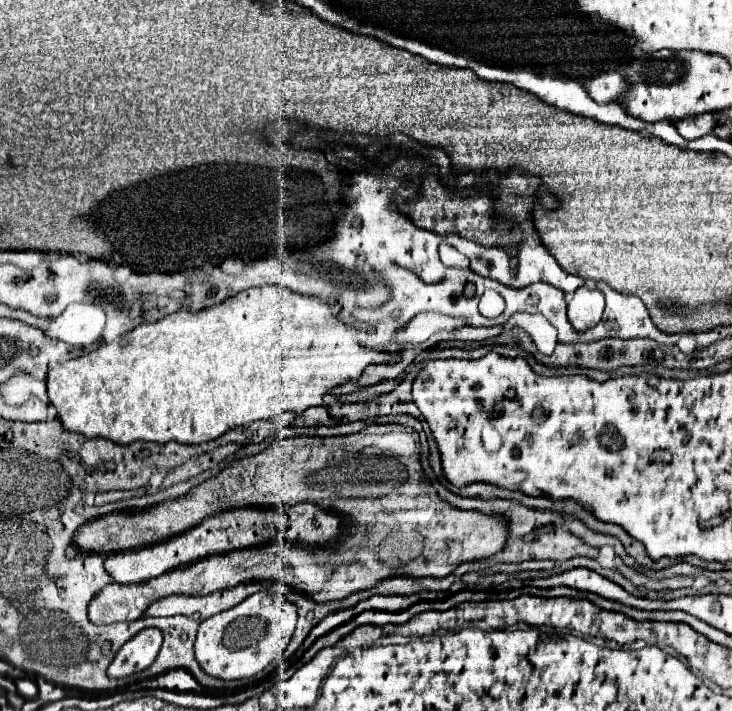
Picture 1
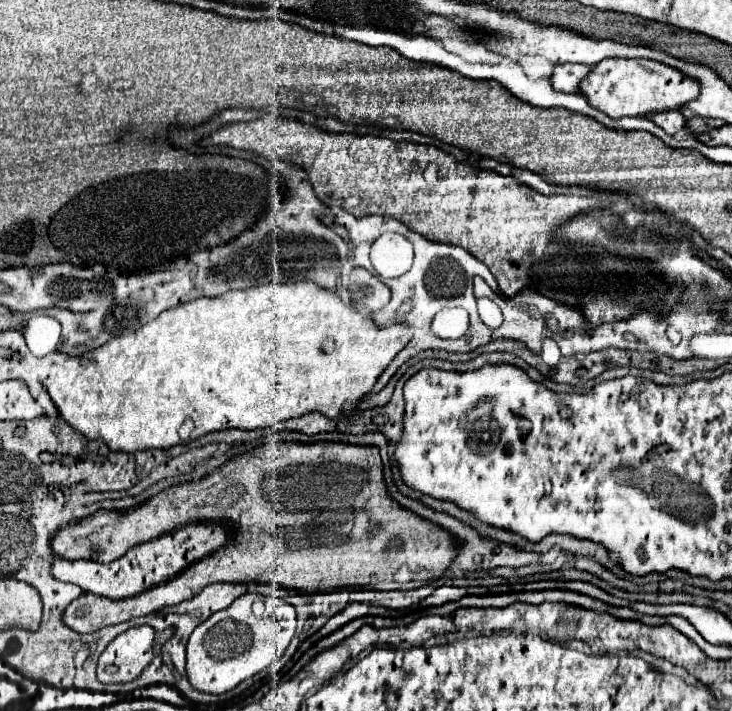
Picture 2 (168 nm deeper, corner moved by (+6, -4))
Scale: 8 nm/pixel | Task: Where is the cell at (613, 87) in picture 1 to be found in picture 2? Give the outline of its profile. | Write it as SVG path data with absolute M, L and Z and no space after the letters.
M560 63L554 65L554 71L550 75L550 85L556 91L564 93L578 93L578 83L588 75L590 67L578 65L578 63Z

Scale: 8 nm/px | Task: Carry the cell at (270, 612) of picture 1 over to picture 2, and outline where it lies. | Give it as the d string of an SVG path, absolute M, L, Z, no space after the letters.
M246 593L230 607L216 611L200 623L186 647L186 675L190 685L202 693L226 693L238 683L264 671L282 657L296 631L296 611L278 597Z

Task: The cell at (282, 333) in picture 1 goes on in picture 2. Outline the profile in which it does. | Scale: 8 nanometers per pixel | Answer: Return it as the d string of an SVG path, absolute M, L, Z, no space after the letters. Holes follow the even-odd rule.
M294 281L294 283L266 283L258 287L250 287L244 291L226 291L222 297L202 297L184 305L178 305L174 309L168 309L160 313L156 319L144 323L136 333L120 335L110 339L106 345L96 347L88 353L82 353L78 357L62 357L58 363L54 363L48 371L42 375L42 383L46 391L50 393L52 401L60 409L60 415L86 439L102 439L112 451L142 451L142 449L168 449L186 441L192 441L196 437L202 437L210 431L222 431L222 429L260 429L260 427L272 427L274 423L288 421L294 417L302 417L306 413L318 411L326 415L328 419L338 419L340 415L348 415L350 405L352 409L358 407L358 403L372 391L374 383L382 375L382 371L388 367L388 363L396 357L398 351L406 347L406 343L412 339L412 331L406 323L396 323L390 327L380 327L374 323L370 311L360 311L348 303L344 303L334 291L320 287L314 281ZM190 419L194 423L194 429L190 431L188 439L180 437L180 427L184 421Z

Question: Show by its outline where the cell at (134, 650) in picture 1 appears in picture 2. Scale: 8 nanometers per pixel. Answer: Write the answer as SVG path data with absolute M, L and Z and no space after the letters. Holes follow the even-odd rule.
M148 625L132 627L120 637L112 639L110 645L98 659L98 679L102 683L126 683L134 681L152 661L154 629ZM106 665L116 665L116 673L106 673Z

